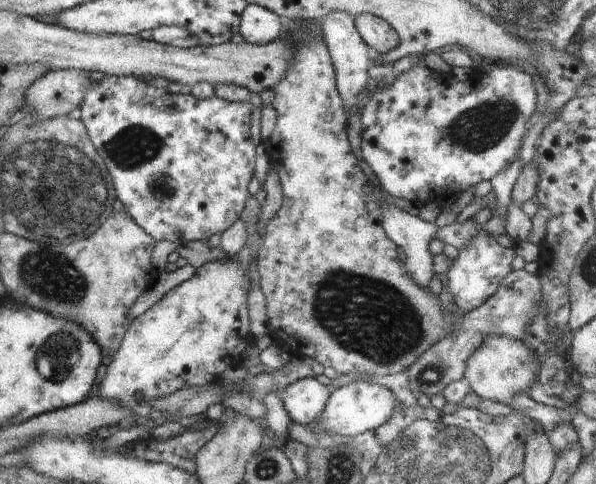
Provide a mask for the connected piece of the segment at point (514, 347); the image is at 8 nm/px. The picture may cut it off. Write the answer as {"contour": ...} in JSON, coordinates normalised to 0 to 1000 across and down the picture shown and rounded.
{"contour":[[[820,692],[820,700],[814,700],[814,709],[800,725],[794,725],[794,733],[780,746],[779,785],[804,820],[857,837],[864,816],[886,814],[888,804],[898,795],[908,748],[906,740],[894,725],[888,725],[888,717],[881,717],[876,705]]]}

